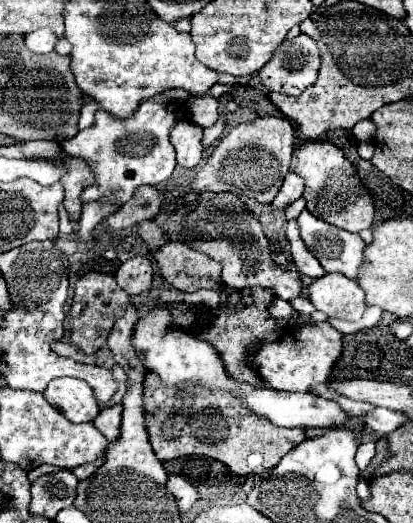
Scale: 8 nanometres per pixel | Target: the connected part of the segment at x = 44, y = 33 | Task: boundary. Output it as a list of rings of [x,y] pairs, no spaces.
[[[41,28],[41,30],[35,30],[25,36],[25,46],[35,54],[49,54],[55,48],[57,40],[59,38],[55,34],[51,34],[51,30]]]

